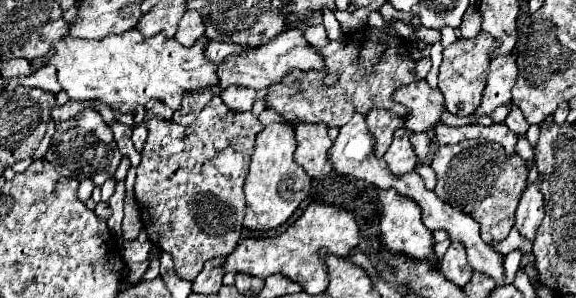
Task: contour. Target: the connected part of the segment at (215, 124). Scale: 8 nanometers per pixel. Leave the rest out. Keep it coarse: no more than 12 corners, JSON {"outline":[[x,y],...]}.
{"outline":[[252,112],[150,116],[134,198],[194,280],[242,234]]}

